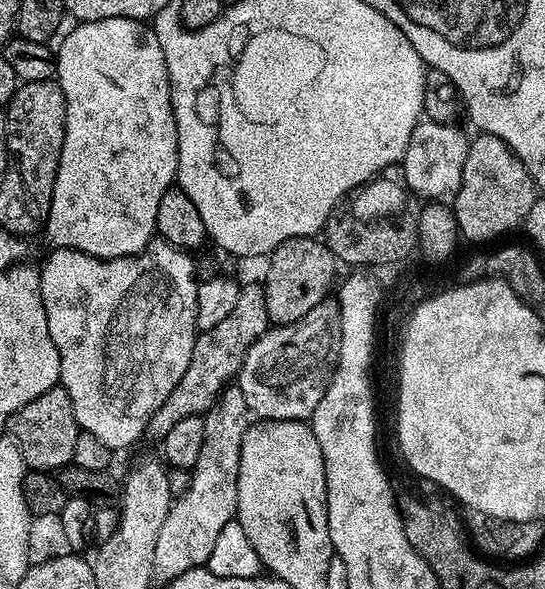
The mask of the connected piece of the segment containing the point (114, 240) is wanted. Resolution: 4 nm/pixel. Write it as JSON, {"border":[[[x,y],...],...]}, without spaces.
{"border":[[[104,18],[100,22],[78,22],[64,41],[64,46],[56,53],[56,83],[66,99],[66,133],[64,146],[60,150],[60,162],[56,170],[56,182],[52,190],[52,206],[46,219],[44,236],[51,240],[54,248],[71,248],[101,260],[115,260],[125,256],[135,256],[143,252],[156,236],[156,209],[160,198],[169,188],[175,187],[178,175],[178,135],[176,118],[170,97],[170,79],[164,62],[164,50],[160,50],[158,35],[143,21],[132,18]]]}

